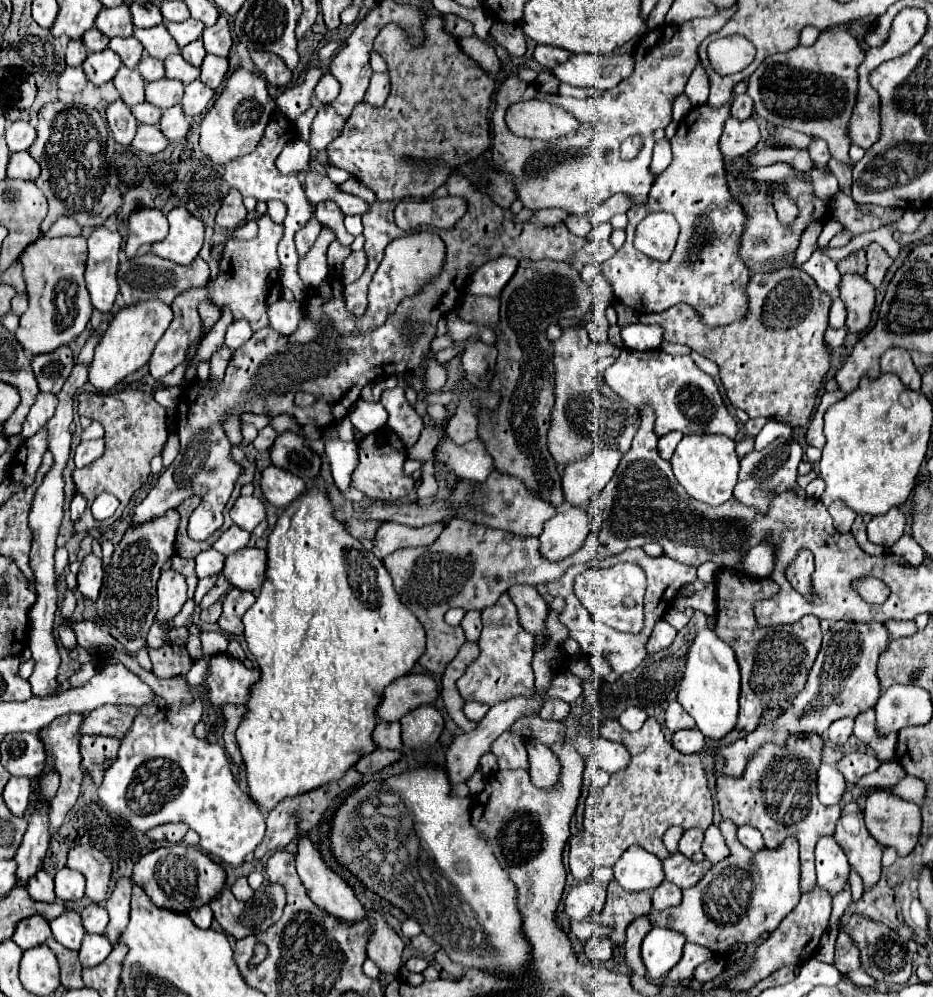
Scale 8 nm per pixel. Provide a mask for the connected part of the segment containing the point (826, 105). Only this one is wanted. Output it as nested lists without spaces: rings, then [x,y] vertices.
[[[831,28],[819,34],[817,42],[813,46],[797,46],[783,54],[769,56],[761,68],[753,72],[749,78],[747,94],[755,102],[755,112],[765,118],[773,126],[787,126],[791,130],[819,136],[829,144],[829,152],[839,162],[851,162],[849,158],[849,138],[847,134],[847,120],[853,110],[853,100],[857,96],[857,64],[863,60],[863,50],[857,44],[857,40],[847,32],[839,28]]]

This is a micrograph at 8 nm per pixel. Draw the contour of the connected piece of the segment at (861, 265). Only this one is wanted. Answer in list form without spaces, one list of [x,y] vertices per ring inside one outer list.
[[[857,250],[855,254],[849,254],[847,258],[837,262],[837,268],[841,274],[865,274],[867,268],[867,258],[865,258],[865,250]]]

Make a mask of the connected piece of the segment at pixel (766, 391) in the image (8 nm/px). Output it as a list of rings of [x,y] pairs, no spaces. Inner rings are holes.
[[[783,266],[775,272],[757,272],[749,282],[749,312],[751,320],[743,320],[731,326],[705,328],[697,320],[697,312],[687,304],[677,304],[661,314],[641,314],[641,324],[659,324],[663,328],[663,340],[687,344],[691,350],[721,366],[721,382],[733,406],[743,408],[749,418],[769,418],[787,422],[791,428],[807,426],[815,408],[815,398],[821,388],[821,380],[829,370],[829,350],[823,344],[827,330],[827,316],[831,308],[831,296],[821,292],[811,276],[795,266]]]

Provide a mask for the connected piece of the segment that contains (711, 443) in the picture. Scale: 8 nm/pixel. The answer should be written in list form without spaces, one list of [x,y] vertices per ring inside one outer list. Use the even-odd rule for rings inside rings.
[[[691,434],[683,436],[675,454],[673,454],[673,474],[679,484],[699,502],[709,506],[721,506],[733,496],[733,488],[737,484],[739,460],[735,454],[735,442],[717,434]]]

